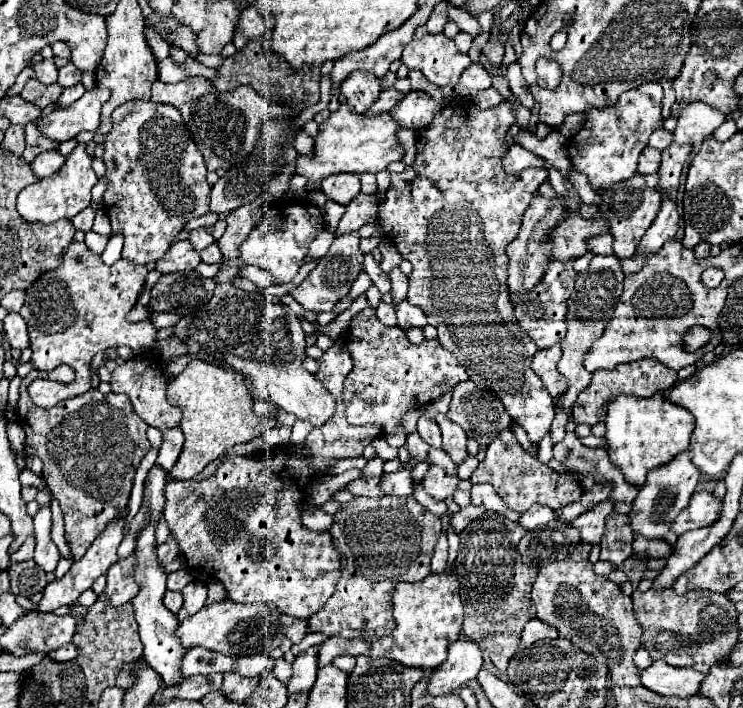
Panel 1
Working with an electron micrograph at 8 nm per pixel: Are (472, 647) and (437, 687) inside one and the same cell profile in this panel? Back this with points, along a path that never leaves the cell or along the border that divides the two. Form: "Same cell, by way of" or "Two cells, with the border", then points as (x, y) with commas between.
Same cell, by way of (445, 681)

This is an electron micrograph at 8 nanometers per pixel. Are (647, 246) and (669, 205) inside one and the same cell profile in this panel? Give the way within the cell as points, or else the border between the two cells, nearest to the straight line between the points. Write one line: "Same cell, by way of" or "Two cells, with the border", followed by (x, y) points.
Same cell, by way of (661, 226)

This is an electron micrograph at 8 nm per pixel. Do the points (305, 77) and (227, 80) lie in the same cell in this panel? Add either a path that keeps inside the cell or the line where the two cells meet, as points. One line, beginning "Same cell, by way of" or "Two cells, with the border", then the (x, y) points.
Same cell, by way of (266, 73)

